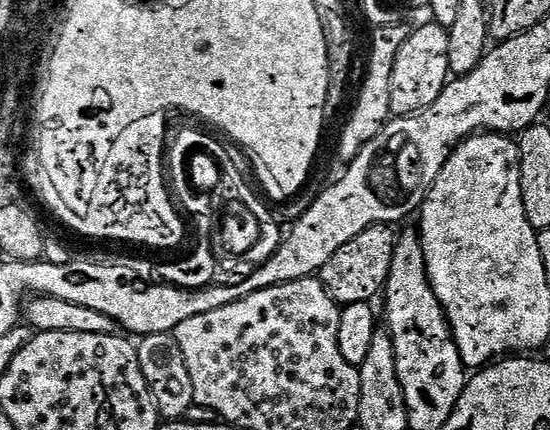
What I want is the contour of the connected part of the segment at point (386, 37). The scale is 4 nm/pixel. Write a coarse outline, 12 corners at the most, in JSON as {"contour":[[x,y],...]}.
{"contour":[[373,26],[360,96],[340,135],[344,161],[388,124],[390,77],[410,27]]}

